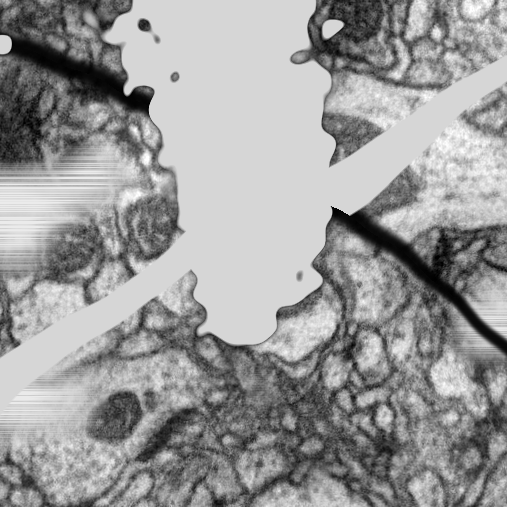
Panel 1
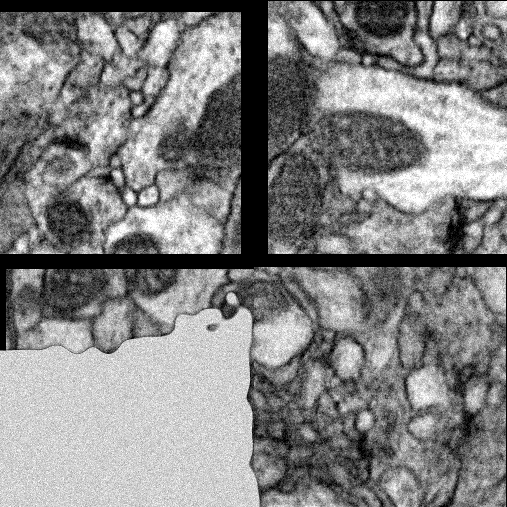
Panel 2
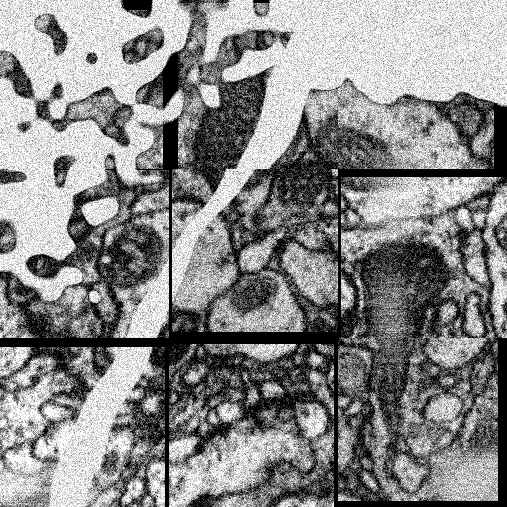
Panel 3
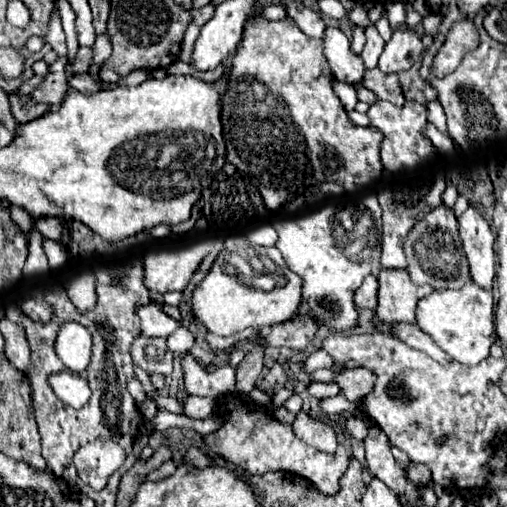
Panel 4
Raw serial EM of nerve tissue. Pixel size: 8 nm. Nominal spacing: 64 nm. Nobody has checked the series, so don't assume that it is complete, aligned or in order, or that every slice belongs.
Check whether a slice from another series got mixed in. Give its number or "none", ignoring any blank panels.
none

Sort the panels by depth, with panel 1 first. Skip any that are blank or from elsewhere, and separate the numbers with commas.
1, 2, 4, 3

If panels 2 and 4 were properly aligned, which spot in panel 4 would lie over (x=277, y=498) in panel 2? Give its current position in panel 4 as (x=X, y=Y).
(x=224, y=472)

